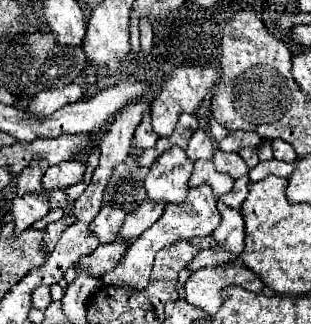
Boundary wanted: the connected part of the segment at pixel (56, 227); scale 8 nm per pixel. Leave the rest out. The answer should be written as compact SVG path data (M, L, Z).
M64 216L62 220L58 220L58 222L46 226L46 230L44 230L44 252L46 252L46 254L52 252L52 248L54 248L56 242L58 242L58 238L62 236L62 232L64 232L74 220L76 220L74 216Z

